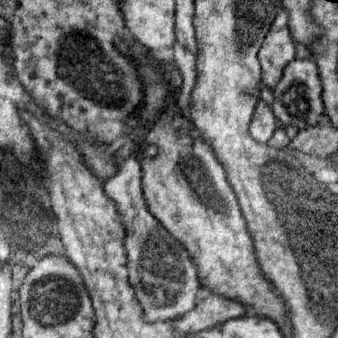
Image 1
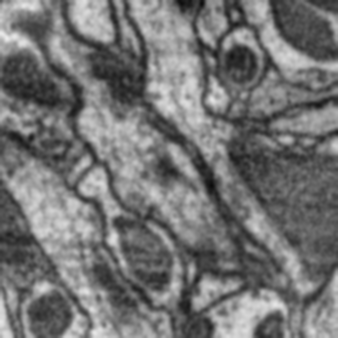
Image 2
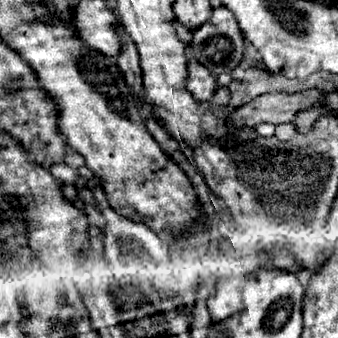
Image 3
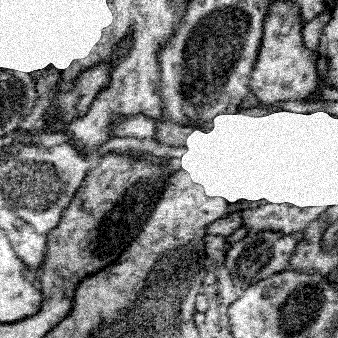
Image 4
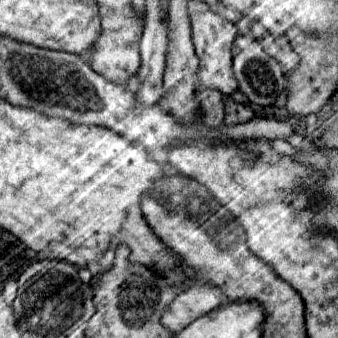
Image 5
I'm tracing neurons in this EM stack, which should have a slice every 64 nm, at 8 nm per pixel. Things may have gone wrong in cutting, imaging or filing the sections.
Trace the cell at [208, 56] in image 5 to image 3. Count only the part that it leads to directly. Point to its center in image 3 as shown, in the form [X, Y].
[193, 7]

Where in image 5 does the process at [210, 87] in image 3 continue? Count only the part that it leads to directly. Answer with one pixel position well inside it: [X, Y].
[211, 103]

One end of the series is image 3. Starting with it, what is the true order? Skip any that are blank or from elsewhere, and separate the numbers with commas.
3, 2, 1, 4, 5

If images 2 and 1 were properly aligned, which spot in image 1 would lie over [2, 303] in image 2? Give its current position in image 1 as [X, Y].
[10, 279]

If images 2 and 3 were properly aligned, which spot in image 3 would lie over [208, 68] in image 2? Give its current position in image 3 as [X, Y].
[192, 55]

